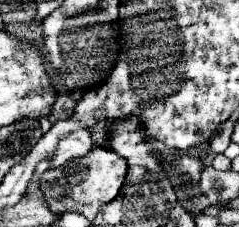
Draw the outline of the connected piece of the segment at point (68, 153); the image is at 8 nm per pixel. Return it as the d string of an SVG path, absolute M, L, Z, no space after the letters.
M87 130L71 132L71 134L67 134L65 138L59 140L57 150L55 150L53 158L51 158L51 168L59 168L67 160L87 156L91 148L93 148L93 142L91 142L91 134L87 134Z

